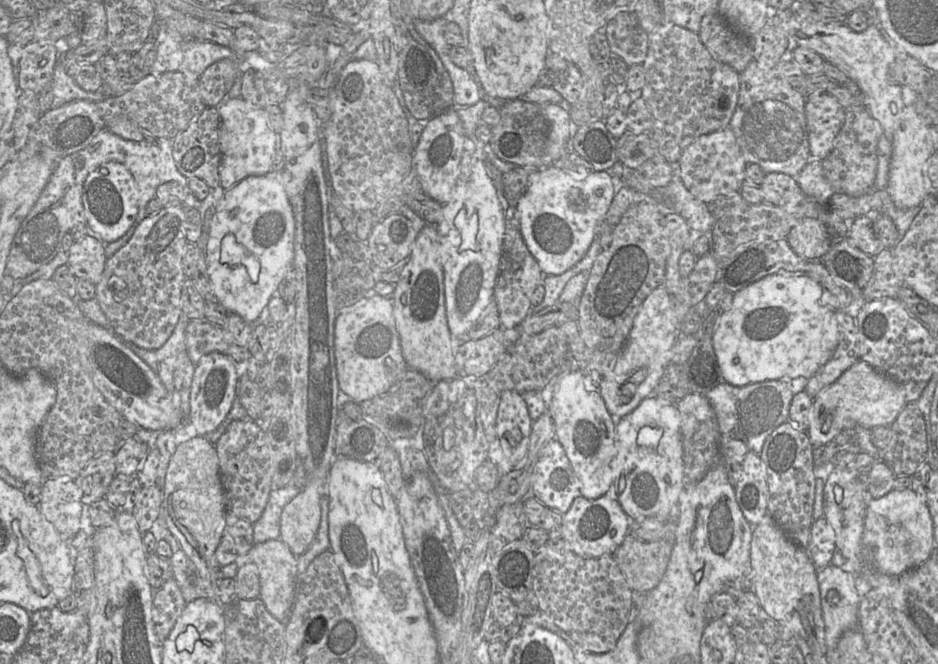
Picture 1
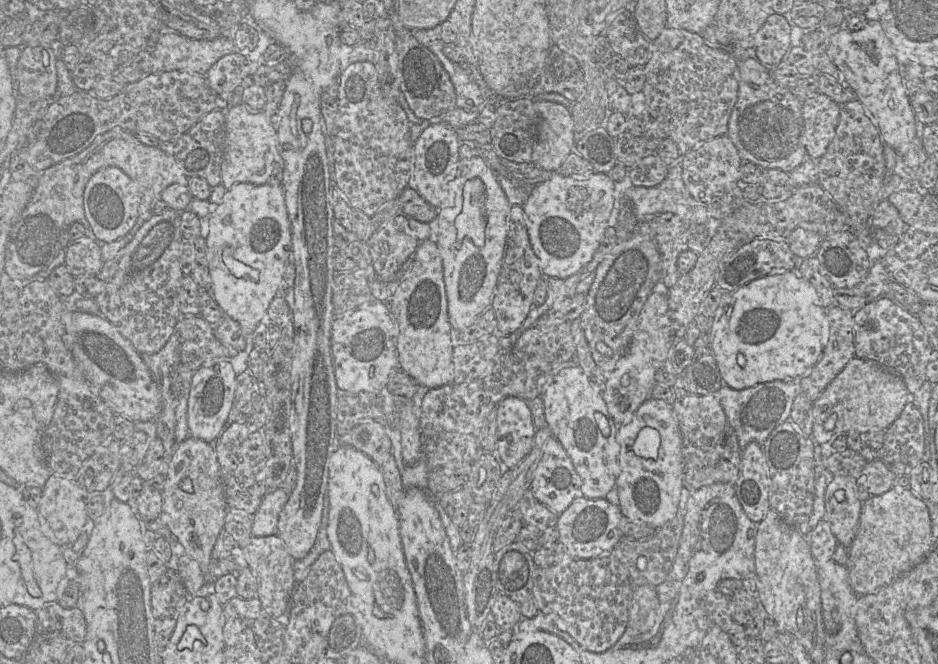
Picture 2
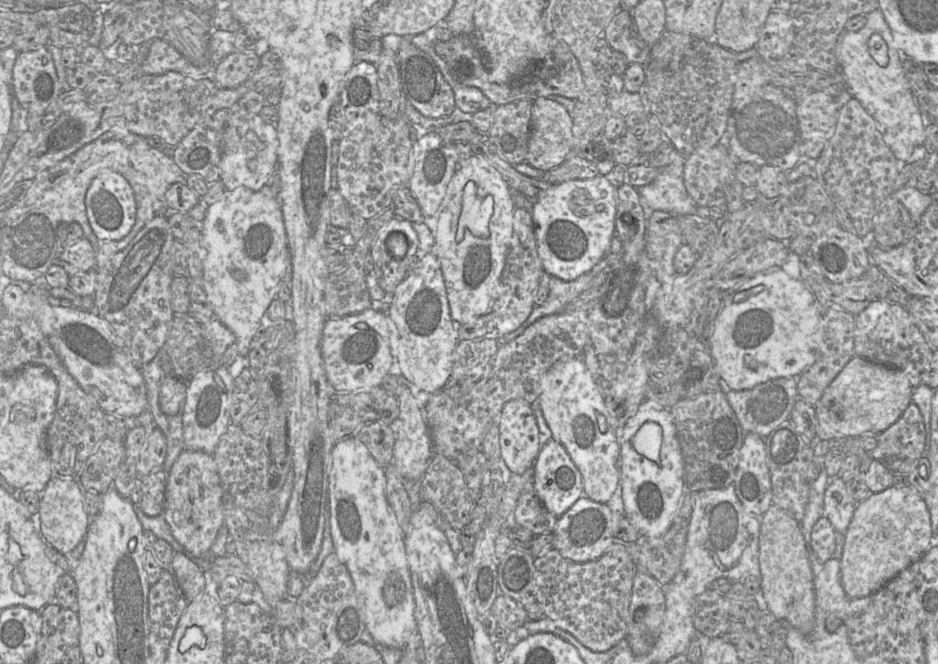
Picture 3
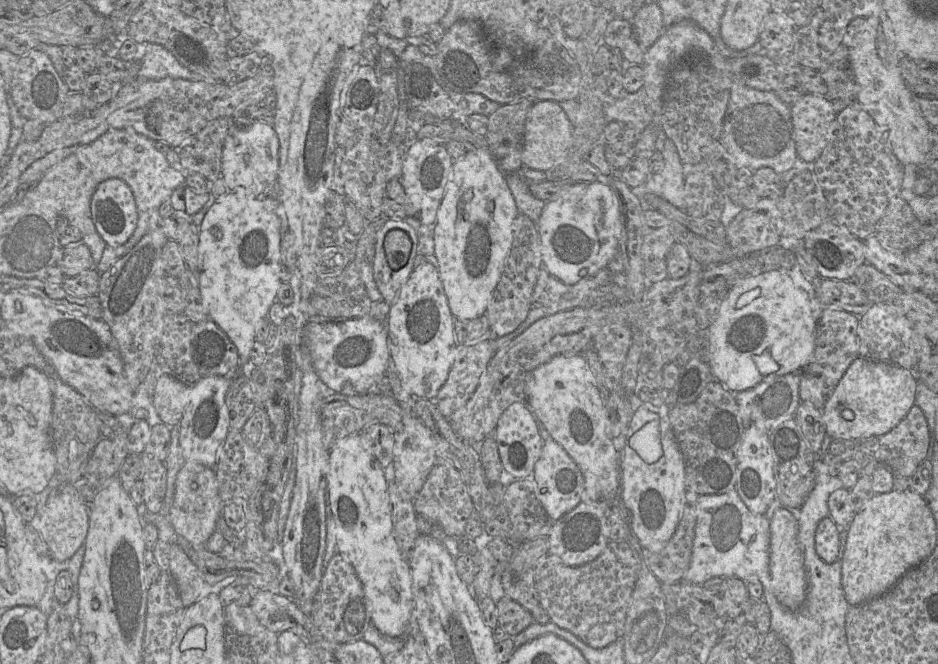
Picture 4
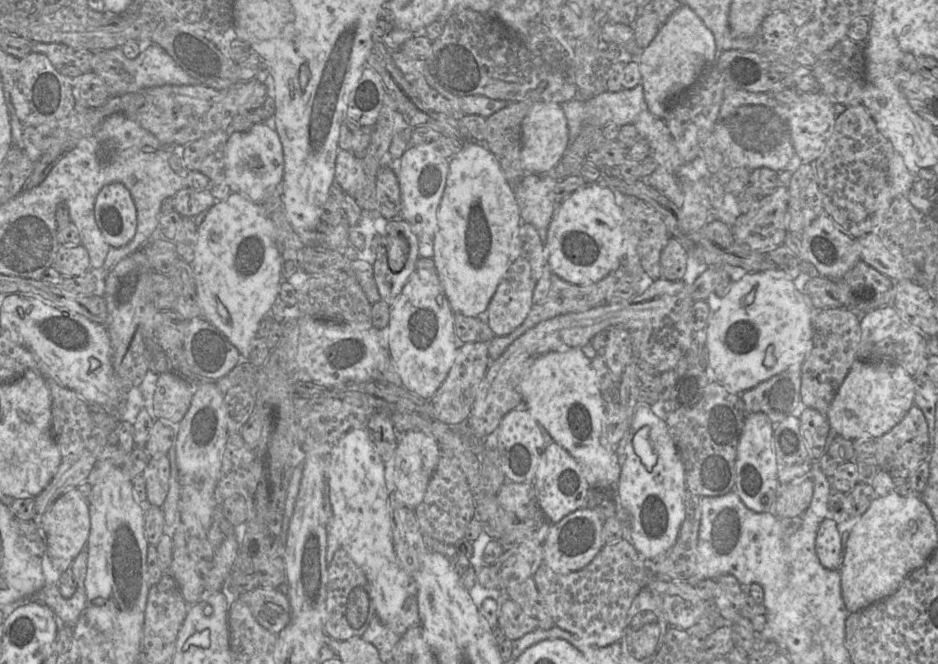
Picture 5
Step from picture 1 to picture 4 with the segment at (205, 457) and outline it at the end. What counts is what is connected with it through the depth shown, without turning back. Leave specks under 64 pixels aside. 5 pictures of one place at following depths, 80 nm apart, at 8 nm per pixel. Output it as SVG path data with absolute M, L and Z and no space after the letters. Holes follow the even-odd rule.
M185 461L179 470L173 502L169 511L169 522L177 535L193 546L204 546L216 528L221 514L218 481L213 468Z

